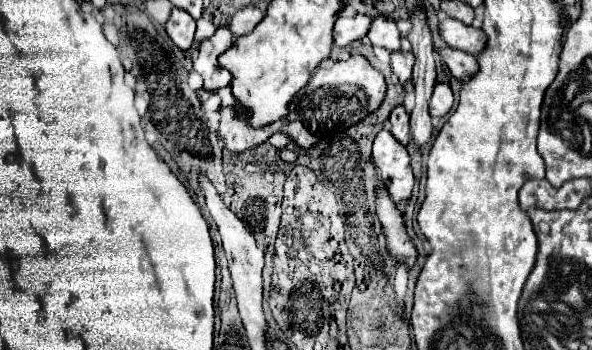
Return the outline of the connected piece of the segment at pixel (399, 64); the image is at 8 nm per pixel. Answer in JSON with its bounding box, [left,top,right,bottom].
[392,51,414,91]

